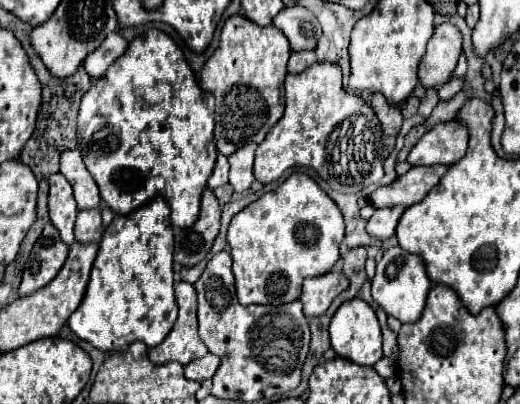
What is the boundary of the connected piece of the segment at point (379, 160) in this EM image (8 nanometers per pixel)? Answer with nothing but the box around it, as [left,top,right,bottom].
[253,62,383,194]

